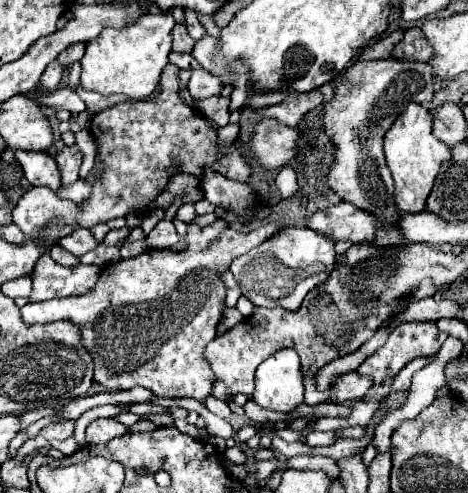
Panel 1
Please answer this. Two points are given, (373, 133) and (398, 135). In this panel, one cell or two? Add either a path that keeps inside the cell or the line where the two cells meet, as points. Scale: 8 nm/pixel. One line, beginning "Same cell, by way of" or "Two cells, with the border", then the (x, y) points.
Two cells, with the border (391, 175), (390, 168), (386, 163), (385, 153), (383, 152), (384, 137), (394, 124), (394, 121), (407, 109), (410, 103), (423, 104)

